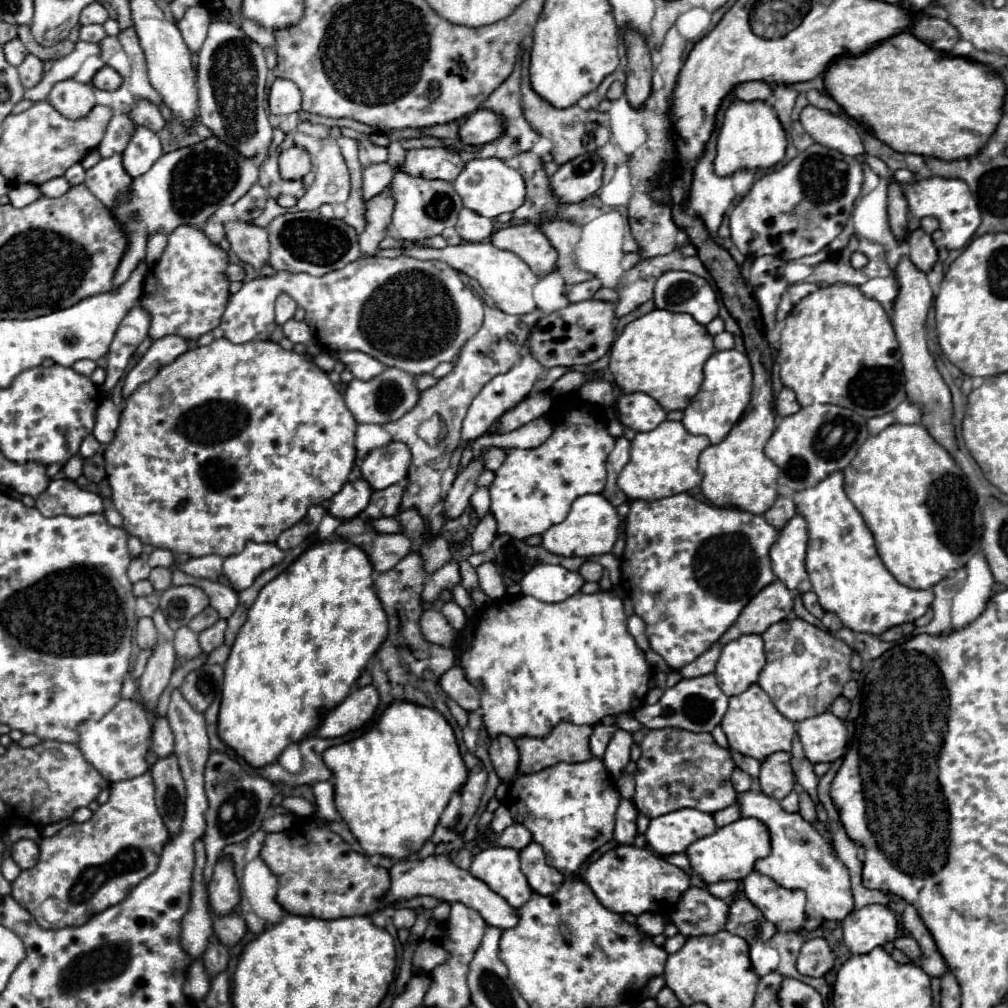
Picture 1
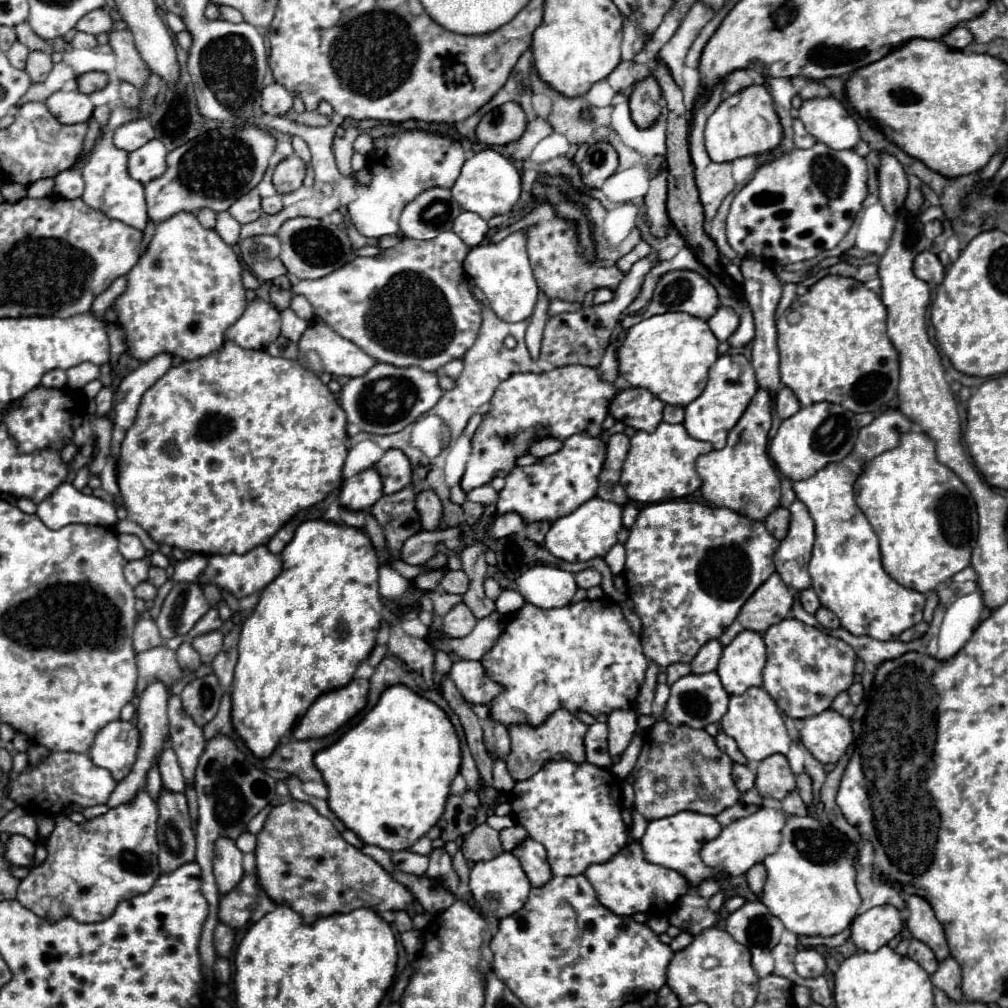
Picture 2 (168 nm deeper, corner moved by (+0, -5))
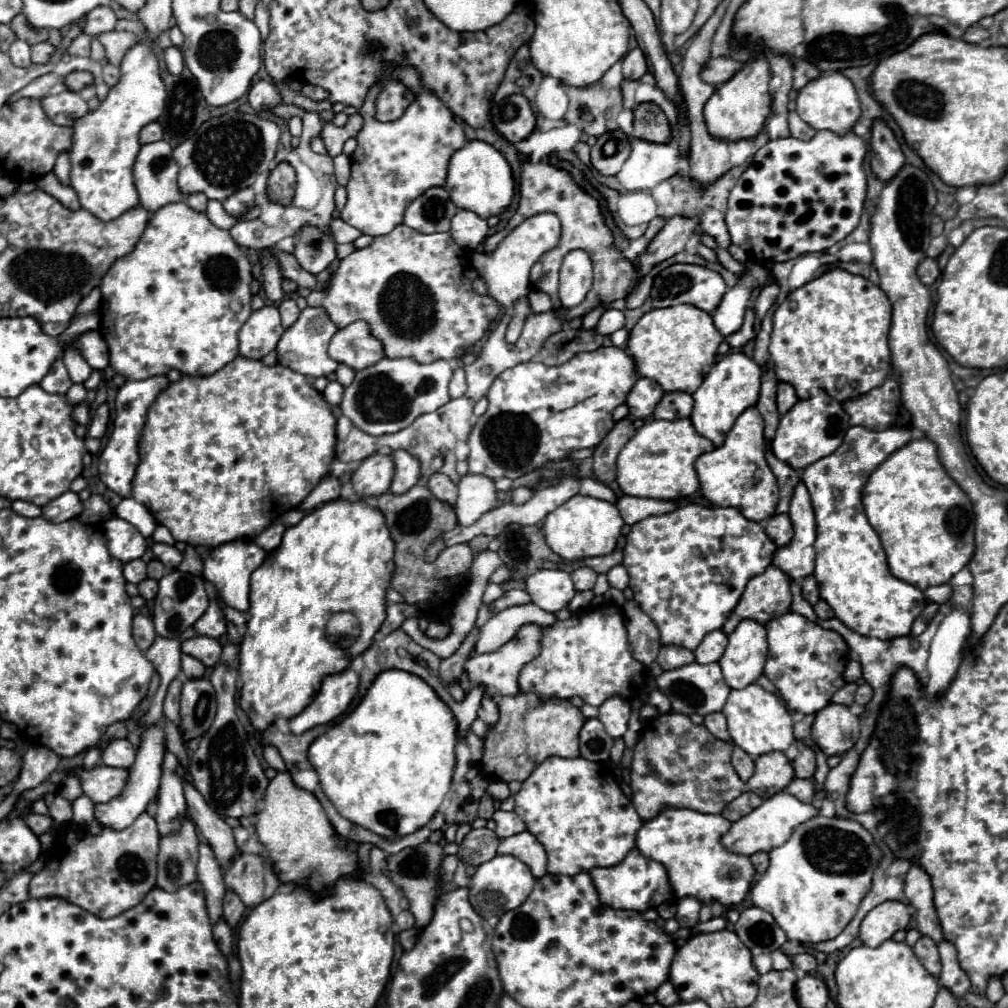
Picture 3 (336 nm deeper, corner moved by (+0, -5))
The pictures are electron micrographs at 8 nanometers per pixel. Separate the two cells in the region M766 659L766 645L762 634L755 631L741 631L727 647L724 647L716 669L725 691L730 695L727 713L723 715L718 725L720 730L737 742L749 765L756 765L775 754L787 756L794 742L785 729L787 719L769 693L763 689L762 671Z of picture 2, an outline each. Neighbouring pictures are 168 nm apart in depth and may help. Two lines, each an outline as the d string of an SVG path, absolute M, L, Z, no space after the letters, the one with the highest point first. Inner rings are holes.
M741 631L724 647L716 669L727 693L742 695L751 687L762 686L762 671L767 659L762 634Z
M760 686L747 689L742 695L730 696L727 713L723 715L718 725L720 725L720 730L737 742L748 764L756 765L771 755L787 756L794 739L789 737L785 722L788 723L782 711L777 708L775 701L763 689L763 686Z

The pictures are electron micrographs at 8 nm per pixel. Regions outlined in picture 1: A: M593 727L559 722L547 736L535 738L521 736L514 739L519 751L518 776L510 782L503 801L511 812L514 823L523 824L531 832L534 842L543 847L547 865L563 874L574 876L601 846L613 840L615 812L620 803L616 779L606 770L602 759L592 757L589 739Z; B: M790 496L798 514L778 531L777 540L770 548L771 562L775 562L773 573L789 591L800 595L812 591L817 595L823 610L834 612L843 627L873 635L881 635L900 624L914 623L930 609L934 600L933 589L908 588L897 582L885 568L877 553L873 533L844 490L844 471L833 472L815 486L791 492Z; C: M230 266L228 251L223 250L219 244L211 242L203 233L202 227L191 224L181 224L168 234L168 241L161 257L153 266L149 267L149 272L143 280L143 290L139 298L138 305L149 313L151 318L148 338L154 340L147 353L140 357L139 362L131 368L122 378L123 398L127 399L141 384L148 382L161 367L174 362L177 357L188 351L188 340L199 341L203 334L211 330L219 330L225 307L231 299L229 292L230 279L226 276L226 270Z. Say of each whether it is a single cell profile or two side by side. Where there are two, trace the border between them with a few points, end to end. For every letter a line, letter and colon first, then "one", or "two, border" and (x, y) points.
A: two, border (592, 757), (579, 762), (558, 761), (532, 773), (519, 774)
B: two, border (798, 514), (800, 513), (803, 516), (807, 524), (808, 540), (805, 569), (812, 590)
C: two, border (187, 340), (180, 335), (170, 334), (159, 337), (154, 341)

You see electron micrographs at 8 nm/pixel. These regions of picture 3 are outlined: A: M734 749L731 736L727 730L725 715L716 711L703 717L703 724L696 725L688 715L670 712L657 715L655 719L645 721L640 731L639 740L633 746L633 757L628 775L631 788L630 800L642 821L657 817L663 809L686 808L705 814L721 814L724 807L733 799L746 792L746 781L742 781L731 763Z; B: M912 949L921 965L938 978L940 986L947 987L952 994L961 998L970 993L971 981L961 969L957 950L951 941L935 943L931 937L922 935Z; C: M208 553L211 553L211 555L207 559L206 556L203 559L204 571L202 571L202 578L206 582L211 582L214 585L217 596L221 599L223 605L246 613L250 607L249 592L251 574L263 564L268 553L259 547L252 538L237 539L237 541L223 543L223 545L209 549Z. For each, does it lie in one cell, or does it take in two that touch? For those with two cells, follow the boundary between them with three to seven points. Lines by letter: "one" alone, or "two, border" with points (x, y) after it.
A: two, border (703, 723), (717, 738), (731, 741)
B: two, border (937, 943), (936, 946), (941, 965), (938, 977)
C: one

